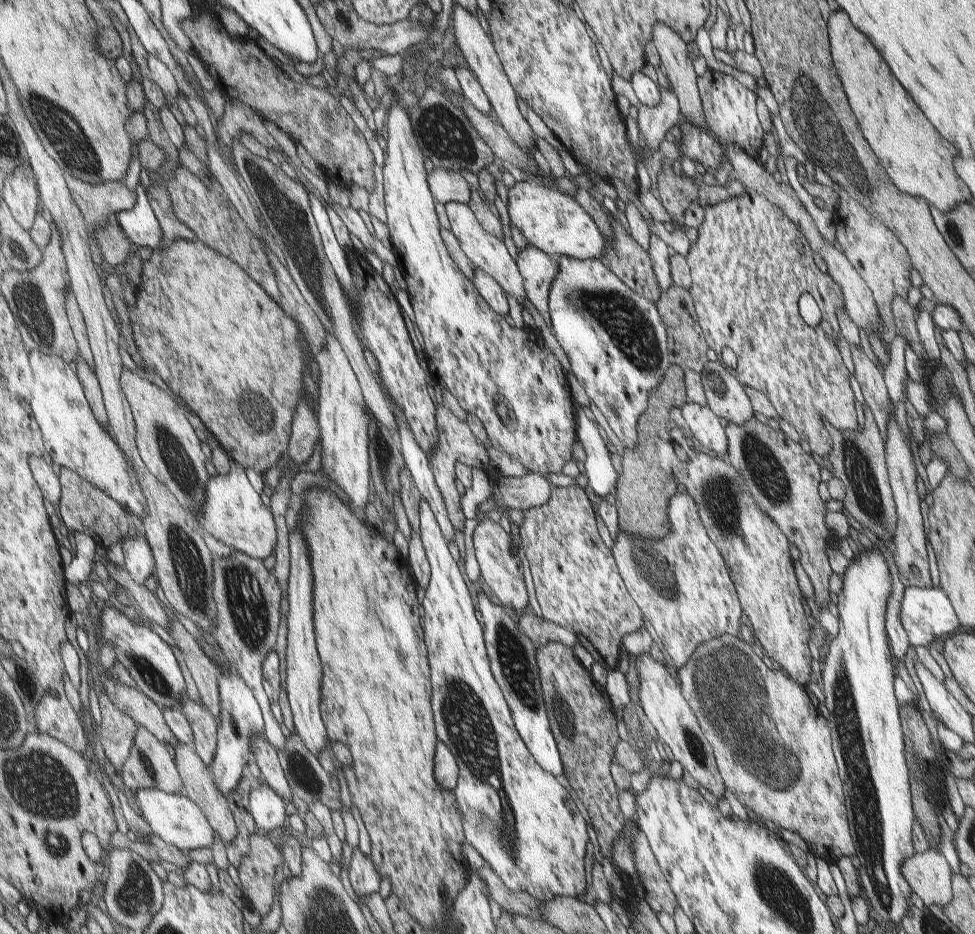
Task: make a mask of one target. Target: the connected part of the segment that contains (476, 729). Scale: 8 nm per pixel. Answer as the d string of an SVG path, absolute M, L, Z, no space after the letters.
M425 500L419 501L419 530L418 534L421 538L423 548L425 550L425 556L427 556L427 562L429 562L429 584L427 588L421 591L423 596L423 628L426 632L426 645L427 650L430 652L430 666L431 666L431 696L435 696L435 732L439 732L439 742L449 750L451 756L455 759L458 775L457 786L453 790L455 802L459 805L459 814L462 816L463 821L463 834L465 834L467 843L475 848L475 851L483 858L487 866L495 872L495 876L501 879L501 882L513 892L526 892L529 896L542 903L546 900L551 900L554 896L571 897L575 898L575 894L583 894L585 890L585 870L583 870L583 850L585 850L585 842L589 841L587 829L583 818L579 814L579 810L575 807L571 796L567 793L567 790L557 782L554 775L543 769L538 761L533 760L531 754L527 750L525 742L511 720L507 703L499 690L499 686L495 682L490 670L490 662L487 662L485 656L485 649L483 648L483 638L481 638L481 626L479 622L475 620L475 614L473 614L473 606L471 606L471 598L469 598L469 592L467 592L467 586L465 586L465 580L461 576L461 572L457 570L459 566L458 562L455 562L449 553L447 548L447 540L443 536L429 504Z

